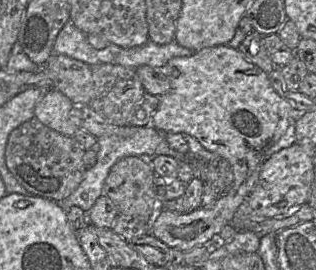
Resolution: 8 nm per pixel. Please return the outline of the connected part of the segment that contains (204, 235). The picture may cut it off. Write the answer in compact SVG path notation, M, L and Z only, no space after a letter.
M226 44L207 47L191 56L171 58L166 66L173 68L170 87L158 97L159 105L148 127L167 133L185 133L196 138L206 150L227 160L234 175L232 186L225 187L225 192L211 207L199 206L194 211L183 214L160 210L150 220L150 233L153 236L170 248L186 252L201 247L214 235L219 235L224 226L230 225L229 222L257 182L261 166L266 160L266 152L285 135L292 123L295 124L300 112L274 90L268 74L247 60L238 48Z

